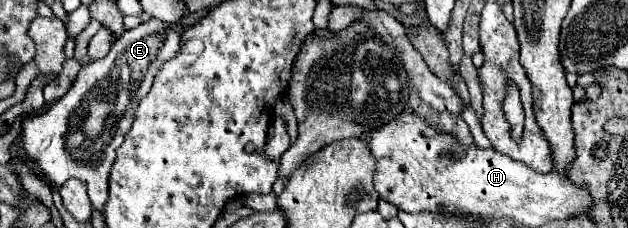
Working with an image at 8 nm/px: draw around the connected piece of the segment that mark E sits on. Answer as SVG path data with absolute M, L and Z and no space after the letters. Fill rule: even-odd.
M152 18L120 36L106 58L94 60L78 72L66 96L48 106L48 110L22 122L22 140L16 144L18 154L28 156L40 176L48 178L56 188L70 178L84 182L94 208L104 212L116 148L124 142L136 106L150 92L156 68L180 50L182 32L174 28L176 24Z

